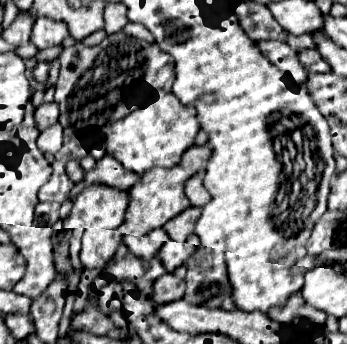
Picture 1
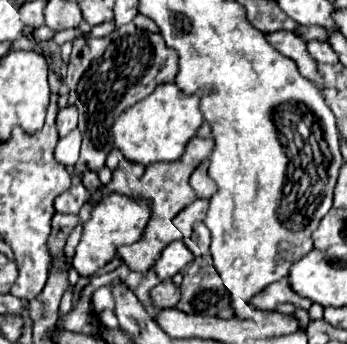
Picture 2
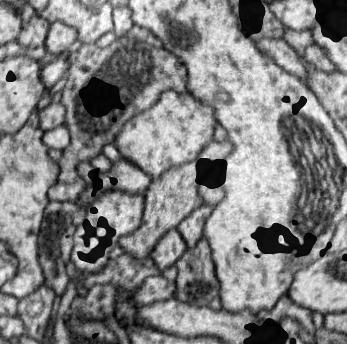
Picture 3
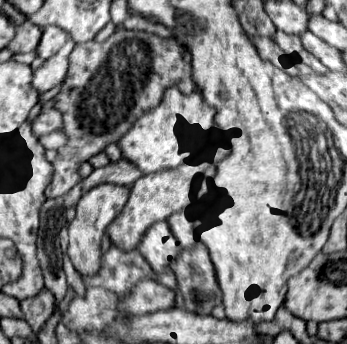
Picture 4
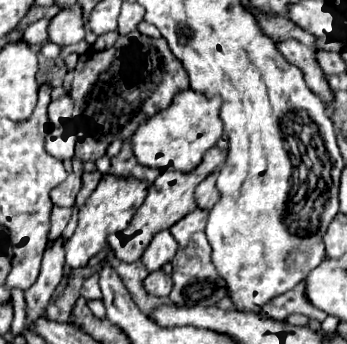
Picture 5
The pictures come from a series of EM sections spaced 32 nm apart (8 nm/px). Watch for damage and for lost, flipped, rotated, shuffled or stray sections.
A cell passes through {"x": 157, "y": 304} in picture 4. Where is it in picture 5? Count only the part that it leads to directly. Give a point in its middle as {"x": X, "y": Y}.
{"x": 159, "y": 283}

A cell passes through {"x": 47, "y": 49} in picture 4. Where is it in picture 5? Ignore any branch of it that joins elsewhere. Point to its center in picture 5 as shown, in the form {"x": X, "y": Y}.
{"x": 67, "y": 29}

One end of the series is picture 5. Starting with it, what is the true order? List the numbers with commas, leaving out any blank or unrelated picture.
5, 2, 1, 3, 4

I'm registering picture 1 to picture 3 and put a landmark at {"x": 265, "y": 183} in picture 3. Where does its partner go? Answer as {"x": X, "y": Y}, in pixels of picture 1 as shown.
{"x": 248, "y": 183}

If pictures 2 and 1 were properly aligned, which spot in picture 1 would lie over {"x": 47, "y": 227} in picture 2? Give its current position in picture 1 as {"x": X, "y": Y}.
{"x": 32, "y": 220}

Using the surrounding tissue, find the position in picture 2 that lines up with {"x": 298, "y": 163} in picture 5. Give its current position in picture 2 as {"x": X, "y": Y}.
{"x": 295, "y": 158}

